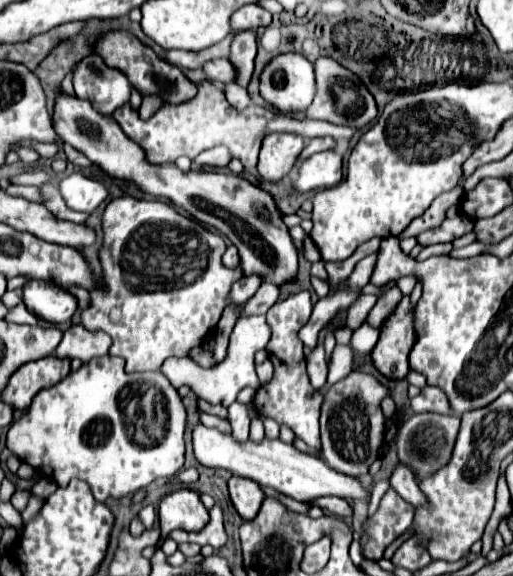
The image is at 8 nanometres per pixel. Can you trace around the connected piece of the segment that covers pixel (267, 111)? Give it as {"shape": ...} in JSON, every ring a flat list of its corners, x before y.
{"shape":[[209,80,199,82,197,88,199,88,197,98,193,98,181,106,163,104,149,120,141,120,139,114,129,104,117,108,113,118,119,122,119,126,131,140,137,140,137,144,141,144,141,148,147,150,147,160,153,164,175,162,179,156,189,156,193,160,203,150,209,150,215,146,227,146,231,150,233,158,239,158,245,164,245,168,249,168,249,166,257,164,261,140,271,132,293,132,303,138,333,136,337,140,353,136,353,130,347,126,335,126,335,124,321,122,321,120,295,120,273,108,263,108,257,104,251,104,243,112,235,110,227,102,225,92]]}

